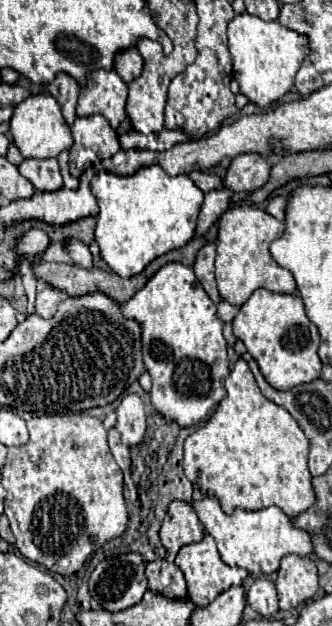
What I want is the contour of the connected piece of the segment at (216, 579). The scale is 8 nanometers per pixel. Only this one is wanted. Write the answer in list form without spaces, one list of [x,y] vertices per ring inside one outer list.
[[[205,534],[205,538],[201,542],[195,542],[195,544],[187,544],[179,550],[177,558],[175,558],[175,564],[181,568],[185,580],[187,580],[187,596],[189,600],[195,604],[195,606],[209,606],[221,592],[229,590],[231,586],[241,586],[243,580],[249,576],[247,570],[243,568],[231,568],[227,566],[221,558],[219,558],[219,552],[217,552],[217,546],[215,546],[215,540]]]

